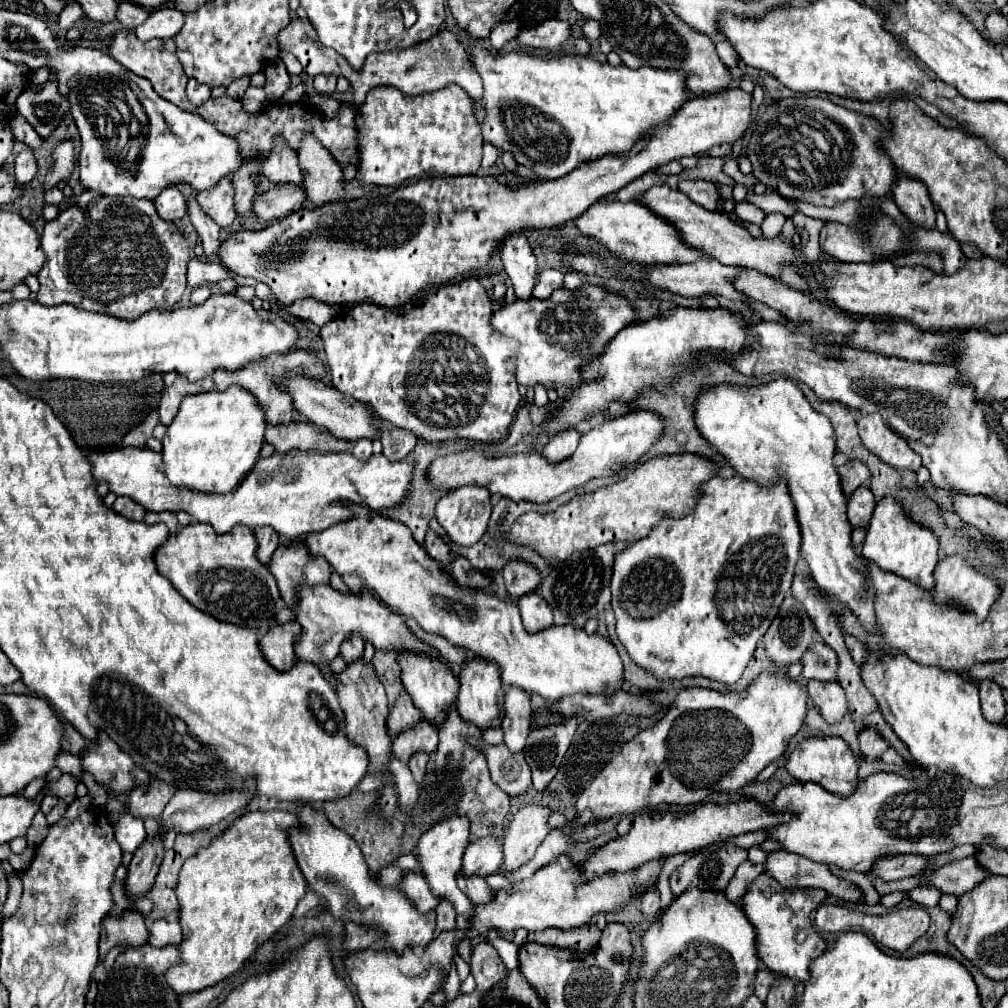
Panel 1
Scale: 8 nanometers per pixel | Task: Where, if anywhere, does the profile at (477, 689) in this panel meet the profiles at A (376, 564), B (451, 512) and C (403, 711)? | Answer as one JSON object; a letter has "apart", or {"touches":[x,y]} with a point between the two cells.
{"A":{"touches":[491,661]},"B":"apart","C":"apart"}

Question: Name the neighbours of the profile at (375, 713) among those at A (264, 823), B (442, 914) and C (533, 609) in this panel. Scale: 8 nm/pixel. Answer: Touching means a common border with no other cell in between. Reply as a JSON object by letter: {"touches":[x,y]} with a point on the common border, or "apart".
{"A":"apart","B":"apart","C":"apart"}

